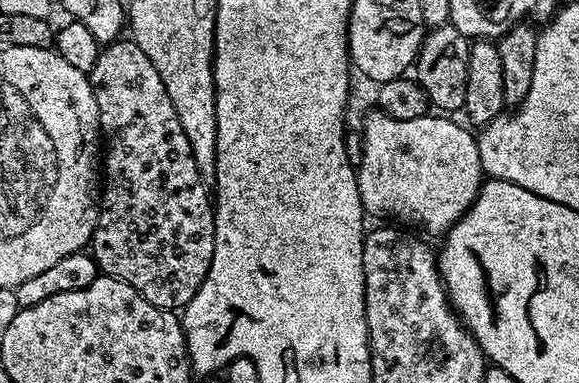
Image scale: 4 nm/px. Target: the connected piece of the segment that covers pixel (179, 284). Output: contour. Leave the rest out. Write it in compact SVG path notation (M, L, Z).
M121 37L107 44L87 76L98 105L100 130L106 144L102 155L102 194L98 200L100 213L96 217L96 228L92 230L90 254L107 278L121 279L146 297L150 305L164 311L183 309L194 293L198 293L214 257L216 212L209 184L203 181L176 183L178 124L174 105L170 105L170 93L166 93L158 69L154 69L150 57L146 57L131 38Z

